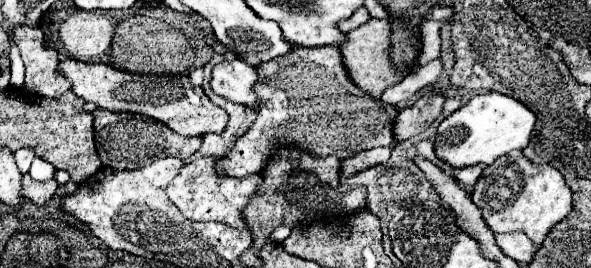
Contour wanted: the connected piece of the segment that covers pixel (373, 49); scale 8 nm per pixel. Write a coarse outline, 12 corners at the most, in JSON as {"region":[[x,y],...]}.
{"region":[[370,18],[340,46],[352,80],[370,96],[412,72],[394,68],[390,22]]}

